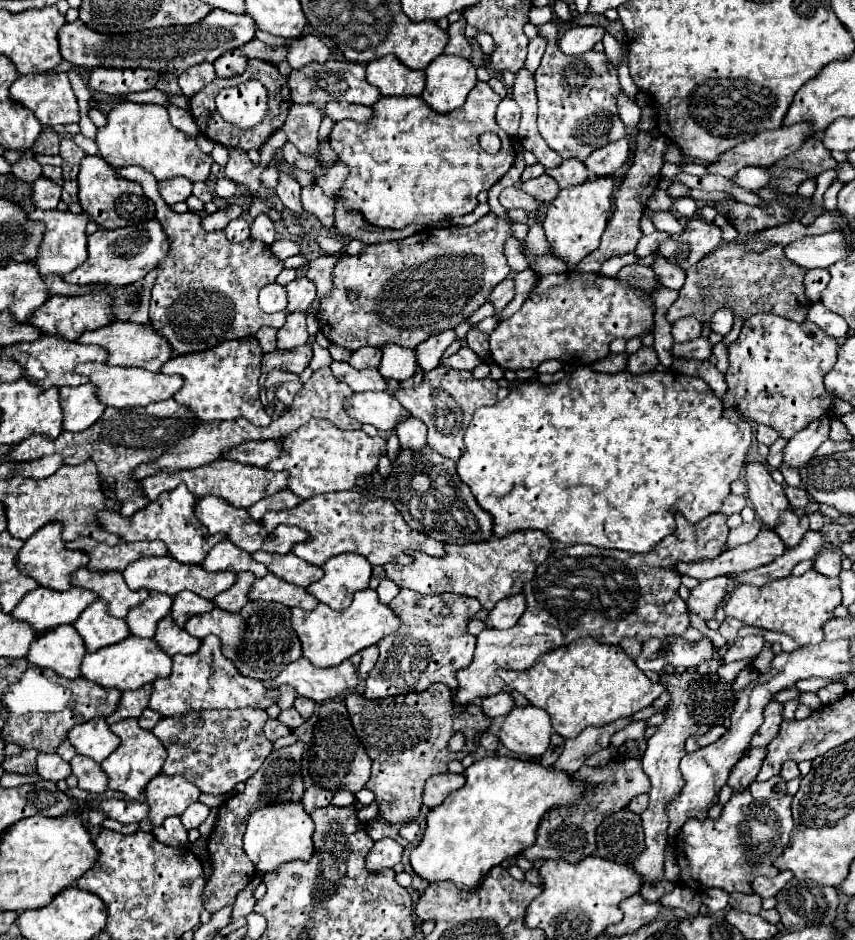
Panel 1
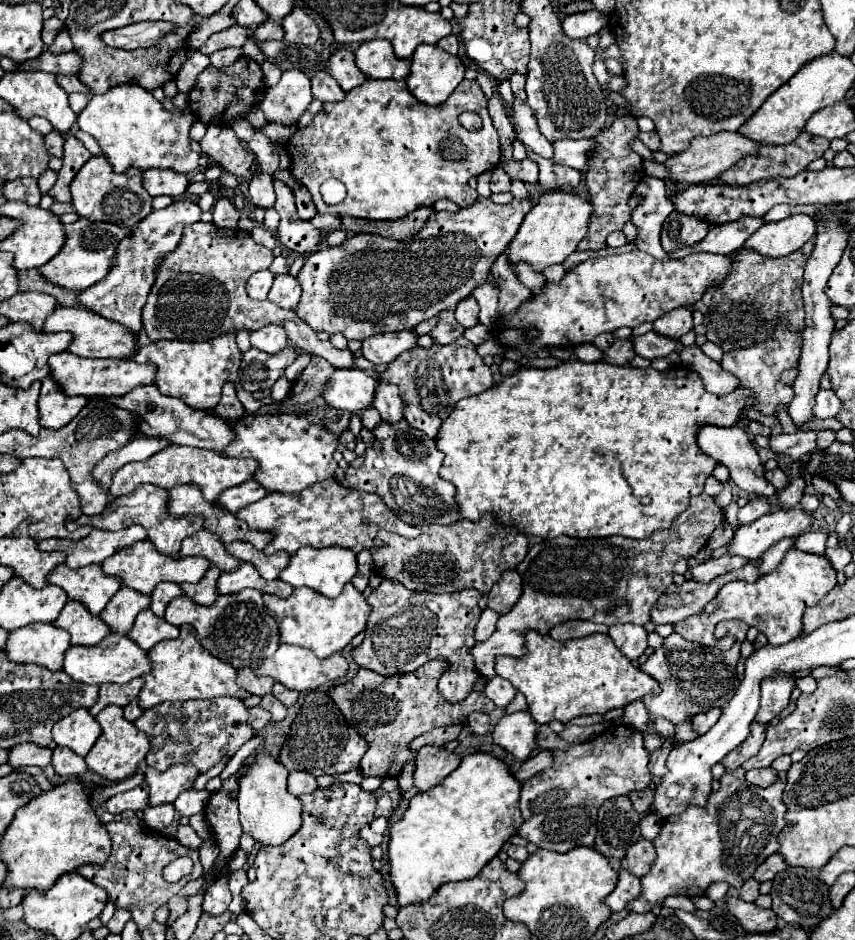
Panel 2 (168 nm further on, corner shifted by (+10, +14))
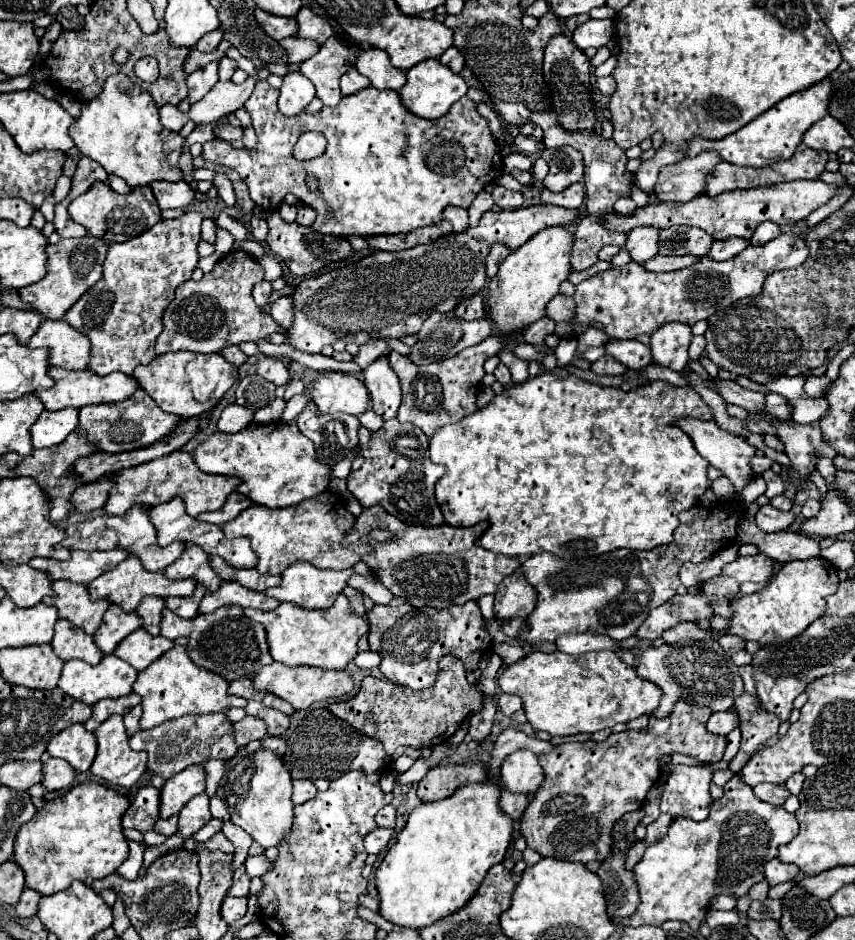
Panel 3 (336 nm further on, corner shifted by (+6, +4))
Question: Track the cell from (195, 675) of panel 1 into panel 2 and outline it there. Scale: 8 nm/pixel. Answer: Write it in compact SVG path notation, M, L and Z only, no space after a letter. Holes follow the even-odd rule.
M180 626L180 636L174 640L158 642L150 652L150 672L144 674L144 688L140 690L138 704L142 710L154 708L166 700L196 700L196 698L216 698L216 696L234 696L234 698L248 698L250 694L236 684L236 670L226 662L220 662L212 654L208 654L200 642L196 640L196 632L192 626Z

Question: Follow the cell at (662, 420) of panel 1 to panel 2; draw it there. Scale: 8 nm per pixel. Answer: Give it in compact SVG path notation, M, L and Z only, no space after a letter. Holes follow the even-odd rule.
M568 360L554 368L520 368L516 374L506 376L500 384L492 386L490 390L464 398L456 404L452 414L442 422L436 440L436 448L444 452L444 464L440 468L440 478L446 478L456 486L456 504L460 518L478 520L482 512L492 512L496 522L502 526L514 526L520 534L538 536L538 538L556 538L560 534L572 538L604 538L604 536L626 536L626 538L648 538L656 530L670 528L672 520L688 508L692 496L698 496L704 490L706 478L712 474L716 462L700 452L696 446L696 434L702 424L714 426L734 426L738 416L750 408L754 402L750 398L750 390L738 388L732 394L716 396L710 394L700 376L686 366L672 366L666 372L650 368L632 368L632 366L608 366L604 362L584 364L580 360Z

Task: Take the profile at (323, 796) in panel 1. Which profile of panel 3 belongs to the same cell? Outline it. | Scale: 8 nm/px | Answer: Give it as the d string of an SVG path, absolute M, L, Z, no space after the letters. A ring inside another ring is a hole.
M294 780L294 792L292 792L292 802L294 804L304 804L316 796L316 786L312 780Z

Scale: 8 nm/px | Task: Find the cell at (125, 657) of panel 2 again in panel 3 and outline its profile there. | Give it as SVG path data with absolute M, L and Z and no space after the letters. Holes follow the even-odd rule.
M106 654L100 660L100 664L96 664L96 666L84 664L82 660L68 660L64 664L64 668L62 668L62 676L60 676L58 688L62 688L72 698L76 698L76 700L92 706L92 704L96 704L102 698L120 698L120 696L104 694L104 692L126 692L126 696L128 696L132 692L132 684L136 680L136 676L138 676L138 672L128 662L120 660L114 654Z

